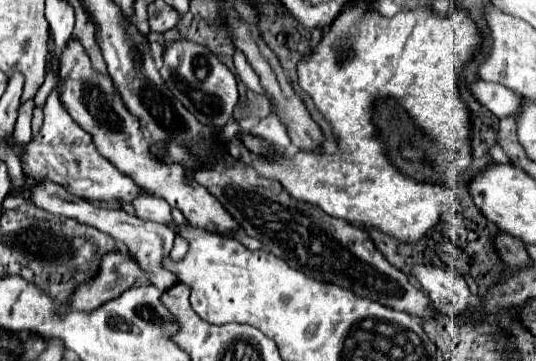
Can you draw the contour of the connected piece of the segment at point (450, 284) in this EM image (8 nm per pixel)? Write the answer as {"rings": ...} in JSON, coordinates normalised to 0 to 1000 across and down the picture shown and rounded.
{"rings":[[[785,729],[767,740],[767,762],[826,873],[853,878],[875,856],[875,795],[856,756]]]}

